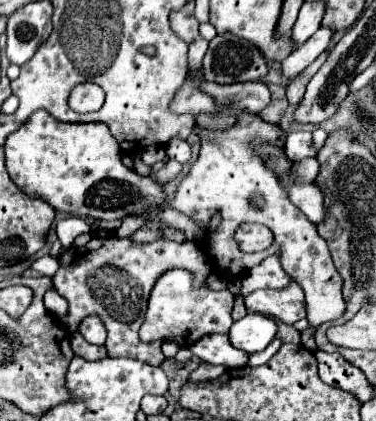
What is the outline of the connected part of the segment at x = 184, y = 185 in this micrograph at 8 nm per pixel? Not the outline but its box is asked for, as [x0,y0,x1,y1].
[169,113,345,352]

